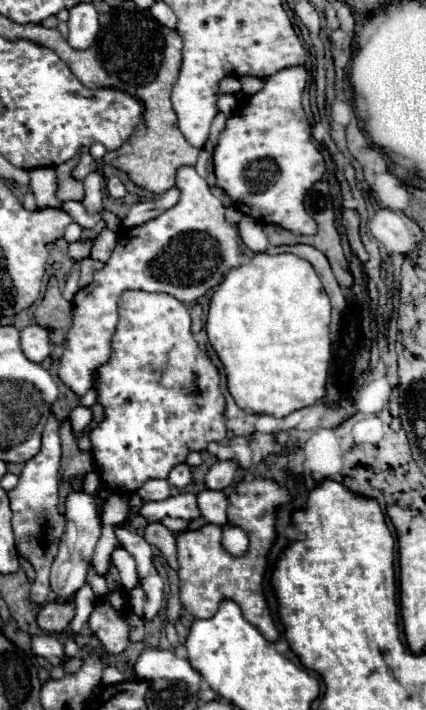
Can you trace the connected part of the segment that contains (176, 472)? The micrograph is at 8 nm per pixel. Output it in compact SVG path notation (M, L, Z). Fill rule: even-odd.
M178 464L176 468L172 468L172 472L168 474L168 482L176 488L184 488L186 484L190 484L192 480L192 472L188 464Z

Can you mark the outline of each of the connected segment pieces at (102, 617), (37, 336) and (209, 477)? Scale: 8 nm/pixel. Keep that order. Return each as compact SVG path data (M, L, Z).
M102 600L94 606L88 626L100 640L106 654L122 654L130 644L130 626L126 616L128 610L116 610L108 600Z
M32 324L20 330L20 344L24 356L32 362L42 362L50 354L50 340L48 340L48 330Z
M216 462L204 478L206 488L226 490L234 482L234 474L236 474L236 466L232 462Z

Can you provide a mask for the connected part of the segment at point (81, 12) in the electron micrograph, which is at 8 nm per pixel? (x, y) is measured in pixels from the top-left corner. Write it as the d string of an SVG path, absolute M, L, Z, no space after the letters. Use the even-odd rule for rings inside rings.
M78 4L70 10L70 20L68 20L68 28L70 28L70 36L68 36L68 42L70 46L74 48L88 48L98 30L100 30L100 24L98 24L98 12L92 4Z

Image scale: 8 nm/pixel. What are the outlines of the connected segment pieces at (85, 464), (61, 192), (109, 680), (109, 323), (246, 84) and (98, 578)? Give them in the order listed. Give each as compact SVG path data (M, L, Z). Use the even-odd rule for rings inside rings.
M68 422L60 426L60 440L62 440L62 460L60 460L60 502L58 508L62 512L64 500L70 494L72 478L84 476L86 472L94 470L94 460L88 452L80 452L76 444L76 436Z
M83 147L72 160L68 160L68 162L64 162L64 164L60 164L56 168L56 174L58 174L58 192L56 192L56 196L58 196L58 200L68 202L68 200L82 200L84 198L84 186L82 186L82 182L74 180L70 176L70 172L78 164L80 153L88 151L89 148Z
M104 666L104 674L102 674L102 684L118 684L118 682L124 682L124 674L118 672L114 666Z
M184 166L176 174L176 188L180 190L180 200L176 206L172 206L170 210L162 212L160 216L148 220L142 226L118 232L118 244L116 244L110 260L106 262L106 266L102 270L98 270L94 274L94 280L88 286L84 286L82 290L78 290L72 300L74 302L72 328L68 330L68 336L66 336L68 344L66 344L66 350L58 364L58 376L80 398L92 388L92 376L94 376L96 368L102 366L110 356L110 338L116 330L114 304L118 302L118 298L122 296L124 290L138 288L144 292L164 292L164 294L178 298L184 304L192 304L200 296L204 296L210 288L220 284L228 270L232 270L234 266L240 266L238 230L224 220L224 206L210 192L206 180L200 178L192 166Z
M242 76L240 82L242 85L242 91L246 95L252 96L264 88L266 78L262 78L262 76Z
M90 564L90 568L88 568L88 584L92 586L92 590L94 590L94 594L96 594L96 596L100 596L100 598L104 598L104 596L106 596L106 592L108 592L106 578L104 578L102 574L98 574L98 572L94 570L94 566L92 566L92 564Z

